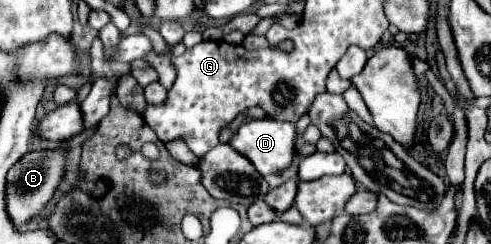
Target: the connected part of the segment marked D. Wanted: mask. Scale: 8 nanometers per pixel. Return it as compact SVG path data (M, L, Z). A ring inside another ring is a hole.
M272 118L242 124L238 128L238 132L234 134L234 138L230 140L230 144L240 154L246 154L246 158L250 158L250 162L256 166L256 170L262 176L276 174L276 172L282 172L284 168L288 168L296 156L296 142L298 142L296 124L280 122L280 120L272 120Z

